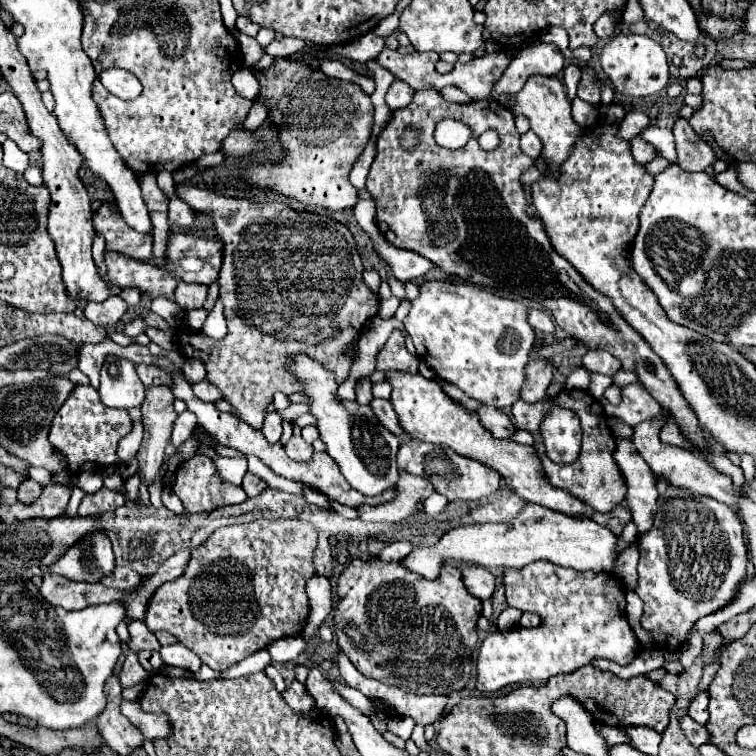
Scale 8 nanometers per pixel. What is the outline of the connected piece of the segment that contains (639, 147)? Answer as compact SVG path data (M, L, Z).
M635 137L634 139L631 139L630 144L632 155L640 164L647 164L659 157L659 154L655 150L654 146L641 137Z

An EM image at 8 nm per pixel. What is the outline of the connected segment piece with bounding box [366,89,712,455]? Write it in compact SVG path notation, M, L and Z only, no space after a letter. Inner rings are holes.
M428 89L416 91L414 101L406 109L394 111L380 133L366 189L376 199L376 223L394 247L420 253L446 275L456 275L474 285L508 291L540 303L556 315L556 325L570 337L586 343L590 349L604 349L620 357L622 369L638 371L640 383L676 419L686 439L692 441L702 455L710 455L712 449L704 443L704 433L694 411L660 357L656 357L650 345L620 317L608 297L592 289L578 271L552 249L520 183L520 175L530 165L532 159L520 149L520 133L516 131L510 109L504 109L504 105L492 99L472 101L468 105L448 103L438 91ZM442 119L462 121L474 135L494 129L500 137L500 145L488 153L472 139L466 147L448 151L436 145L432 137L436 123ZM406 129L416 129L420 133L416 151L404 151L400 145L400 137ZM454 155L456 171L450 169L450 157Z

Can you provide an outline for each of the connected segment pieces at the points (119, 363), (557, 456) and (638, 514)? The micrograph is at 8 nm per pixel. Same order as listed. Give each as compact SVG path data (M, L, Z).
M114 359L102 365L100 397L104 405L116 409L140 407L144 401L144 383L136 373L136 365L128 359Z
M554 406L540 424L548 457L556 463L570 464L578 459L582 429L576 413Z
M628 439L616 441L614 459L628 485L626 501L632 511L632 521L636 523L638 533L644 535L652 527L656 515L656 501L658 501L656 477L648 467L648 463L638 455L634 443Z

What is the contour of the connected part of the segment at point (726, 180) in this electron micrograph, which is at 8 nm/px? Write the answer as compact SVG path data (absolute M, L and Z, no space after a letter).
M734 167L731 169L727 168L722 175L718 175L718 181L720 181L724 187L728 187L728 189L738 189L738 187L740 187L738 175L736 175Z

